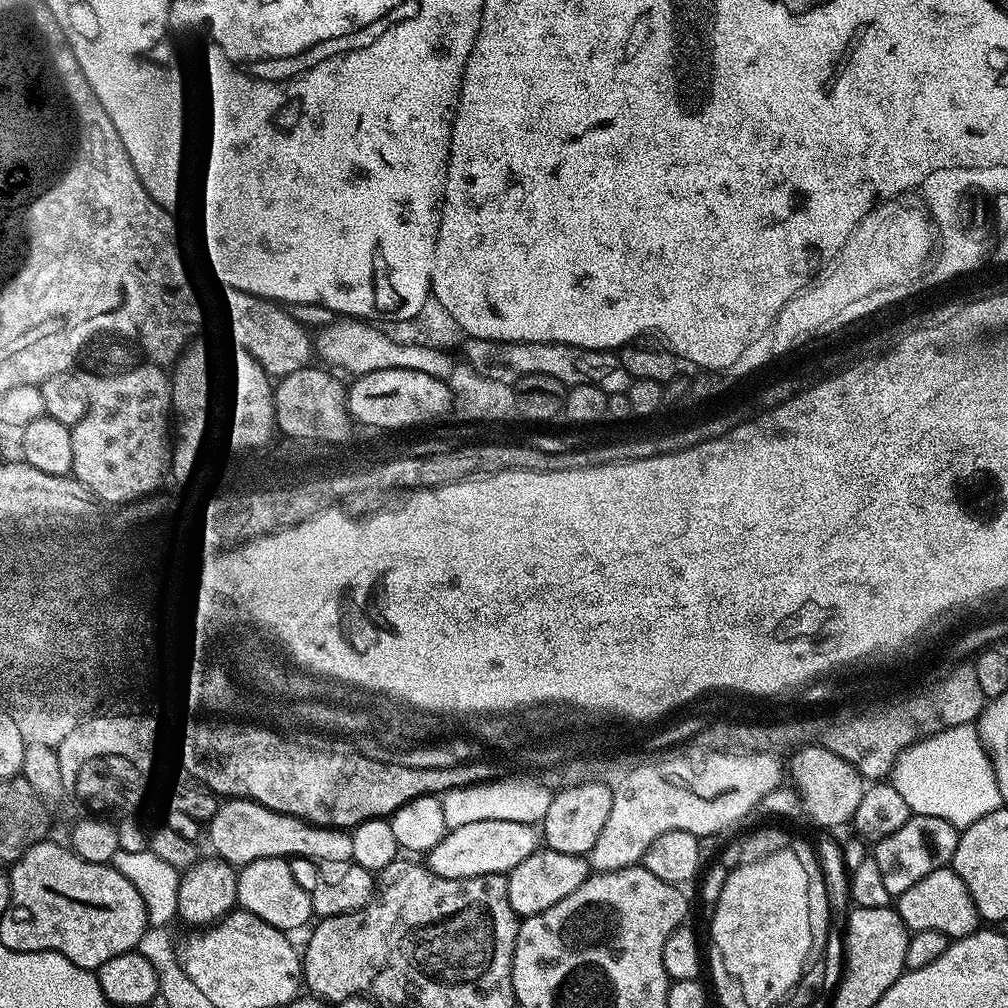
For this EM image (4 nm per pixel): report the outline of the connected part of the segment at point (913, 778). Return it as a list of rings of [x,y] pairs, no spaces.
[[[975,723],[954,726],[928,736],[905,750],[890,773],[898,794],[906,798],[909,813],[942,818],[958,830],[969,828],[1005,803],[992,760],[980,740]]]

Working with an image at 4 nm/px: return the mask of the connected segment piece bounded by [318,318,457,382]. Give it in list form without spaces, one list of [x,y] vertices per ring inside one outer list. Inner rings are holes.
[[[340,318],[337,324],[332,324],[324,333],[318,336],[318,352],[338,368],[352,372],[353,377],[365,376],[374,370],[418,370],[422,374],[430,374],[430,378],[438,378],[447,382],[451,372],[457,366],[457,361],[448,357],[443,348],[430,346],[414,346],[394,342],[387,331],[375,328],[375,323],[365,322],[360,318]],[[321,344],[321,348],[320,348]]]

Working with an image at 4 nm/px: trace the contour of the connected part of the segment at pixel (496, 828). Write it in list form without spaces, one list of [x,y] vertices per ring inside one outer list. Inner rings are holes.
[[[505,820],[468,822],[466,826],[458,826],[445,832],[442,842],[438,842],[438,846],[427,853],[426,864],[434,874],[442,878],[465,880],[490,874],[503,876],[512,872],[518,862],[526,862],[526,858],[537,852],[541,844],[541,833],[534,824]]]

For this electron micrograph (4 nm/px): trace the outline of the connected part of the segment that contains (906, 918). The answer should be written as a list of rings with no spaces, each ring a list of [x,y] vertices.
[[[945,866],[926,874],[922,882],[914,882],[910,890],[895,897],[896,913],[902,918],[909,933],[922,930],[938,930],[938,934],[946,934],[952,940],[961,940],[981,927],[982,921],[974,906],[974,898],[970,898],[970,890],[966,890],[966,882],[958,878],[951,866]]]

